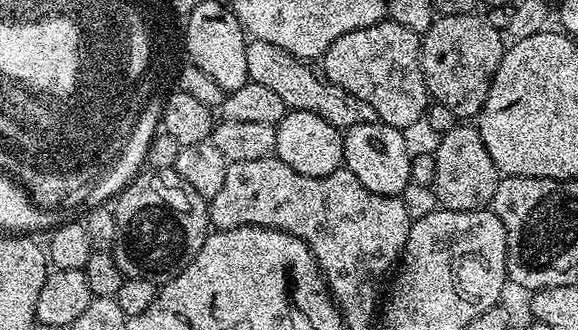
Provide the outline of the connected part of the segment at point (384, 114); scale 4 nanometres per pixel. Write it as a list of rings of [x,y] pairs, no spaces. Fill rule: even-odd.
[[[385,18],[374,26],[342,34],[324,51],[322,76],[342,86],[346,94],[373,112],[375,119],[401,130],[409,130],[425,119],[430,107],[428,87],[420,69],[421,33]]]

